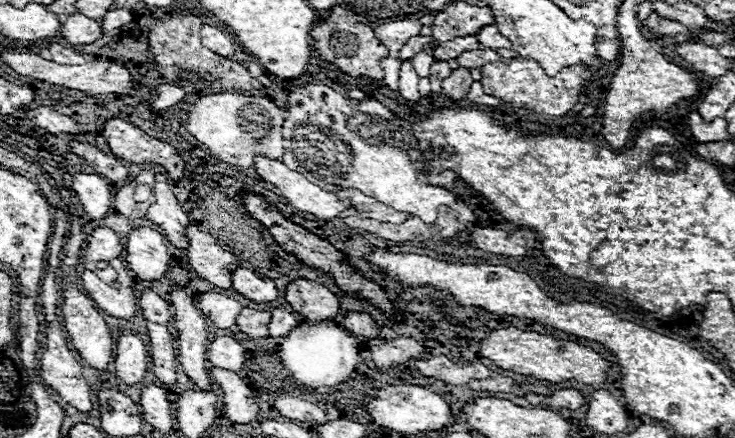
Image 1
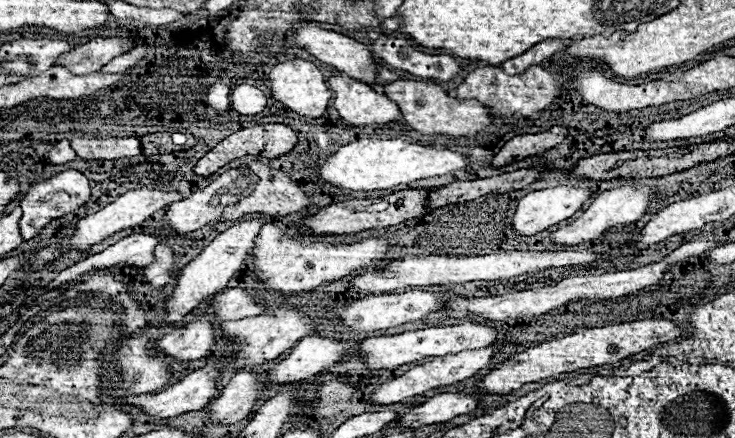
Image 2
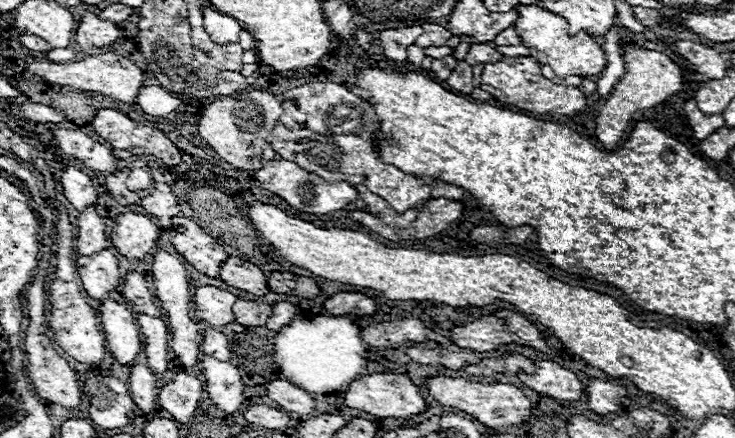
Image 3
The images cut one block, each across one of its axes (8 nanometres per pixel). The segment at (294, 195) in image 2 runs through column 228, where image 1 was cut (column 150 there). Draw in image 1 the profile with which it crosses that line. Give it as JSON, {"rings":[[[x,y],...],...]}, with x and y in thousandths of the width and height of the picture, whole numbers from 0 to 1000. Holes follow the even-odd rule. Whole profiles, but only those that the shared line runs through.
{"rings":[[[210,397],[212,420],[210,420],[210,452],[212,461],[204,466],[199,498],[215,511],[223,525],[226,548],[239,562],[239,566],[253,566],[256,562],[256,539],[253,539],[253,516],[259,511],[256,493],[248,484],[239,447],[234,443],[226,402]]]}

